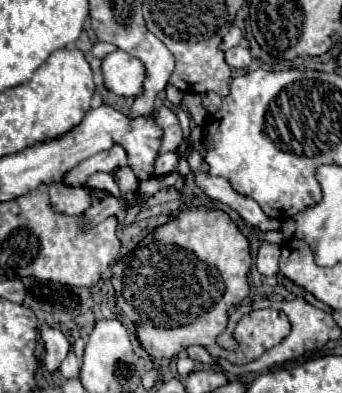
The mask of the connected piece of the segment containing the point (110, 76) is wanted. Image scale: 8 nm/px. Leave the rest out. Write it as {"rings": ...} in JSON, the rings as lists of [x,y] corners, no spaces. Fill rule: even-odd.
{"rings":[[[116,49],[102,61],[102,75],[106,87],[122,97],[138,97],[142,93],[144,65],[140,59]]]}

